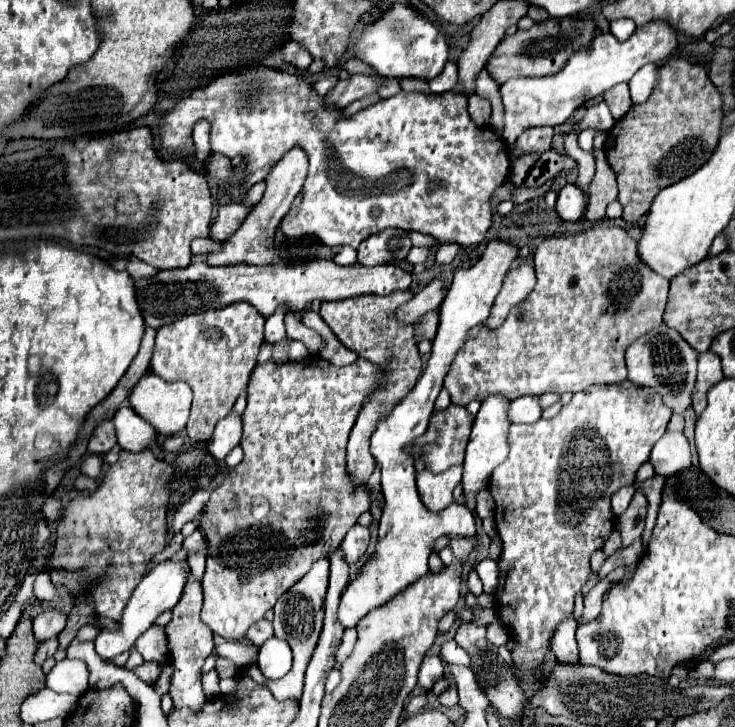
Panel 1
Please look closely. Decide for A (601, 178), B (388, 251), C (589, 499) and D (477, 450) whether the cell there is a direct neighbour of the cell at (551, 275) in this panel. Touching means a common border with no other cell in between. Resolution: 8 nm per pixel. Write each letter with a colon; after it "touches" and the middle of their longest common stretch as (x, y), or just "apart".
A: touches (597, 222)
B: apart
C: touches (599, 383)
D: touches (500, 394)

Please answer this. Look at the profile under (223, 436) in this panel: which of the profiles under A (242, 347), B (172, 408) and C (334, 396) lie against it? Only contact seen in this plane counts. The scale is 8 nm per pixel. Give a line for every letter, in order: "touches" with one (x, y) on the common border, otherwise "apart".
A: touches (216, 423)
B: apart
C: touches (242, 429)

